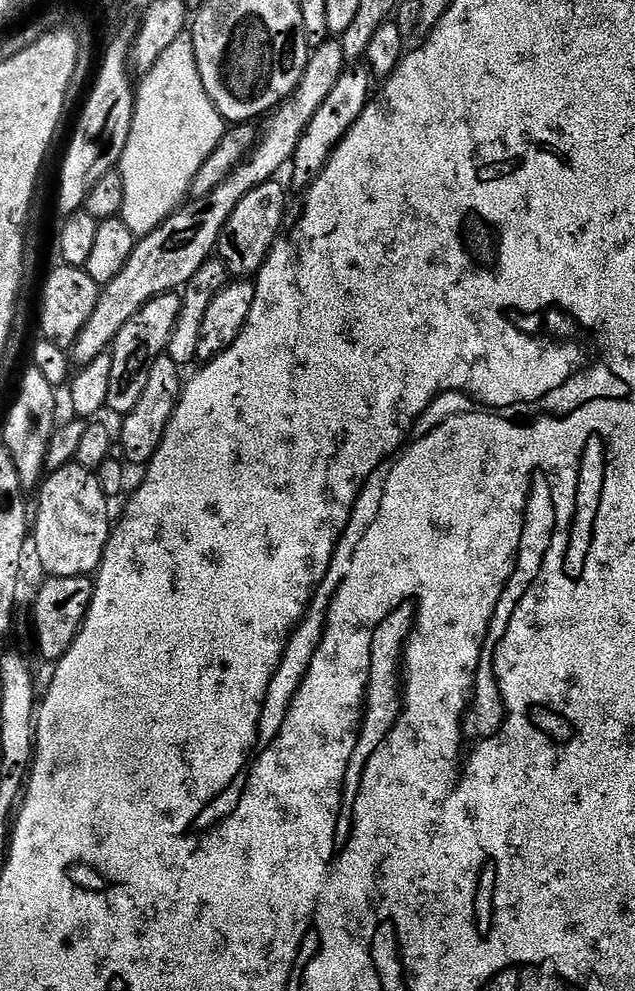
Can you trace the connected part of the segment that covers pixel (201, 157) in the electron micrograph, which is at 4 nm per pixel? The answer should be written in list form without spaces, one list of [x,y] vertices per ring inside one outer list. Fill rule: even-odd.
[[[182,35],[170,42],[170,46],[166,46],[158,62],[154,62],[152,69],[139,81],[134,122],[130,138],[126,142],[126,150],[118,165],[122,182],[126,186],[126,202],[122,206],[120,216],[136,237],[150,235],[163,220],[168,219],[189,199],[195,175],[210,158],[212,151],[219,146],[225,131],[226,121],[220,117],[214,102],[210,102],[202,86],[192,41],[187,35]]]

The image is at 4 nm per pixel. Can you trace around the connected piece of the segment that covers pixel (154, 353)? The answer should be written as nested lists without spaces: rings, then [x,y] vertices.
[[[167,292],[164,296],[156,296],[133,320],[126,322],[110,349],[113,366],[110,373],[110,388],[107,411],[126,414],[138,406],[138,398],[142,398],[142,390],[146,390],[146,378],[150,378],[150,366],[159,356],[165,355],[171,334],[178,322],[180,313],[180,296],[176,292]]]

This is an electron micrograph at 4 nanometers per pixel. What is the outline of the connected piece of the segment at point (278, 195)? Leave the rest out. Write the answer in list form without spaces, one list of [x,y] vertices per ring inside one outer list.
[[[273,178],[262,186],[250,190],[250,194],[246,194],[246,198],[242,198],[238,206],[234,206],[234,214],[230,214],[222,230],[218,256],[233,277],[255,277],[281,235],[280,227],[284,224],[284,211],[288,208],[288,196],[278,181],[279,179]]]

